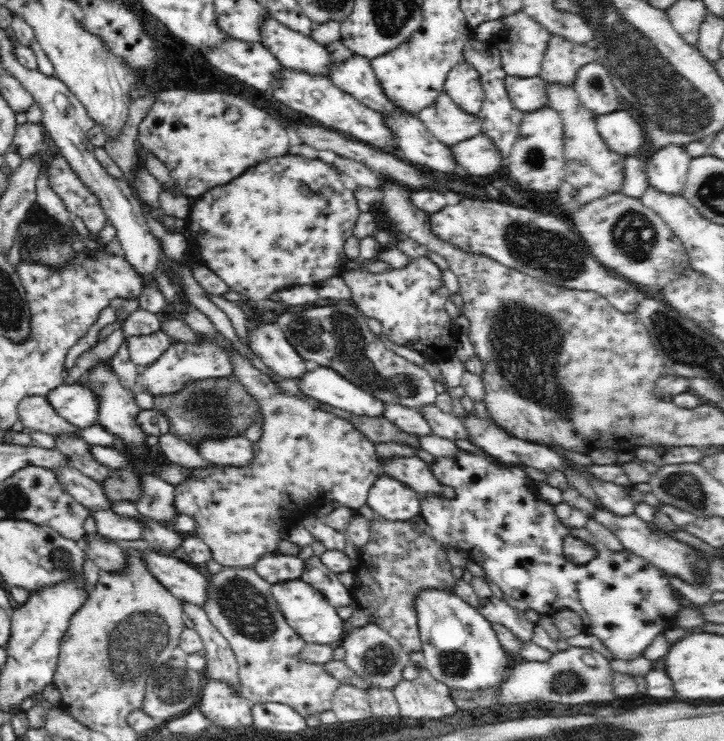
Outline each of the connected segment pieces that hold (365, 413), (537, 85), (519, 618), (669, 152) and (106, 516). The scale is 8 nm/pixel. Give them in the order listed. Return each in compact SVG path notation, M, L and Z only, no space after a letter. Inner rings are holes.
M314 366L298 382L302 392L313 396L334 408L348 410L352 414L370 418L384 418L387 405L381 398L366 392L363 387L350 382L335 370Z
M507 75L506 90L514 106L524 114L549 106L547 84L539 76L520 78Z
M482 598L476 608L491 623L506 626L518 637L530 641L534 623L526 619L524 612L511 608L504 599Z
M670 142L657 148L646 162L649 184L662 191L680 193L686 182L690 161L691 156L685 146Z
M88 509L88 517L93 520L95 533L108 540L138 540L141 538L139 524L132 522L131 518L124 518L112 509Z

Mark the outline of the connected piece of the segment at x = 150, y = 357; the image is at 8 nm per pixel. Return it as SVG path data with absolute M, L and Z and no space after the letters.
M161 330L146 337L127 337L131 362L138 369L150 366L172 344Z

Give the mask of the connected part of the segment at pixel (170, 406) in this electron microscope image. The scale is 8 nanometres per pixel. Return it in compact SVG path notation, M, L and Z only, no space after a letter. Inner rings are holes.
M224 376L192 382L188 389L173 396L154 397L154 408L170 417L170 432L192 444L196 437L201 436L242 435L243 430L259 417L255 401L250 399L242 384L234 378Z

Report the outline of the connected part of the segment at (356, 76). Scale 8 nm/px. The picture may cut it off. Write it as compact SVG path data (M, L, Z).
M334 42L334 44L326 47L332 51L332 61L334 61L330 79L340 90L351 94L352 97L359 100L360 104L378 110L388 117L397 115L406 115L410 118L417 117L417 113L409 112L404 106L397 104L394 99L390 99L390 95L386 94L384 87L380 84L368 57L354 52L343 42Z

